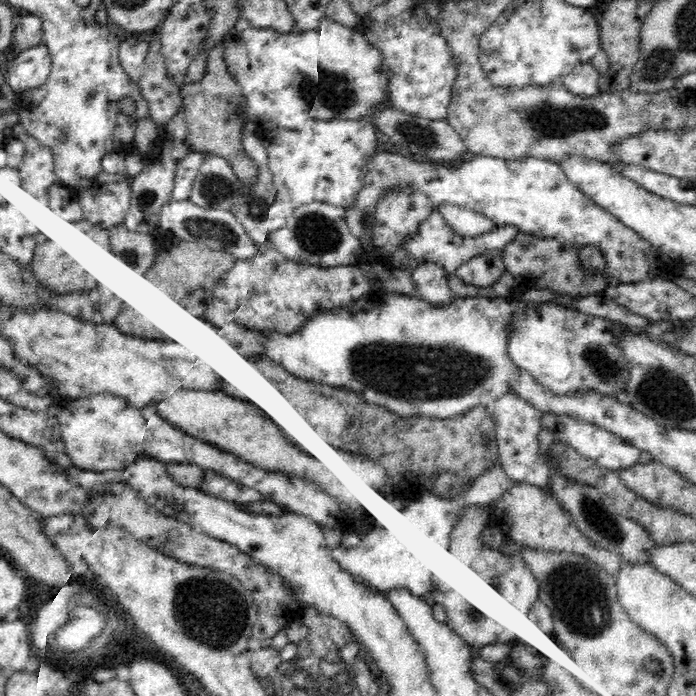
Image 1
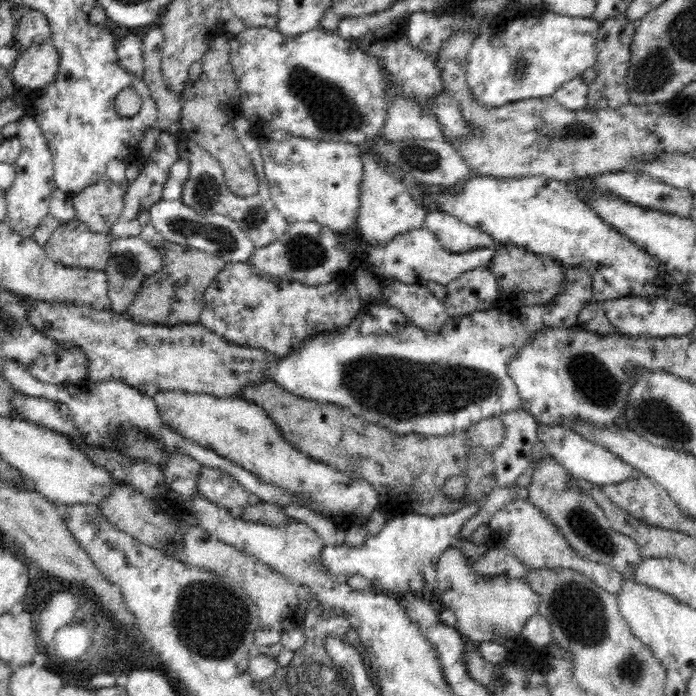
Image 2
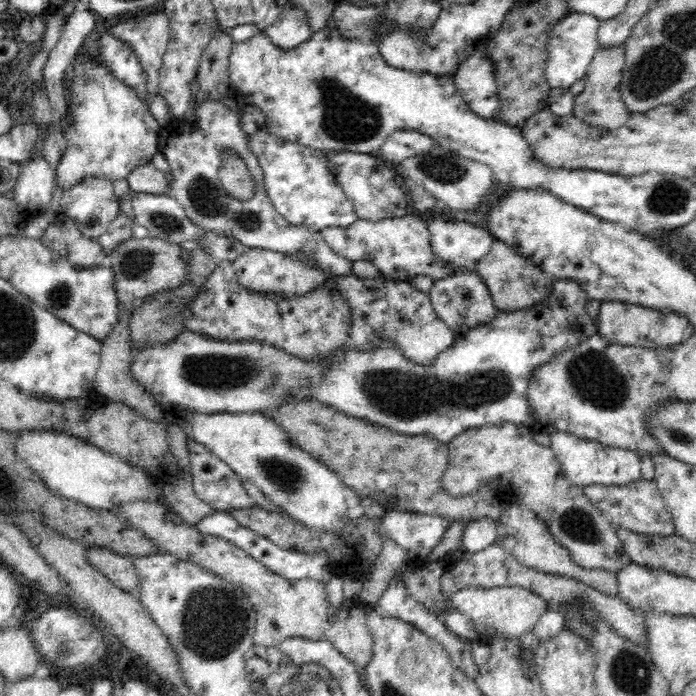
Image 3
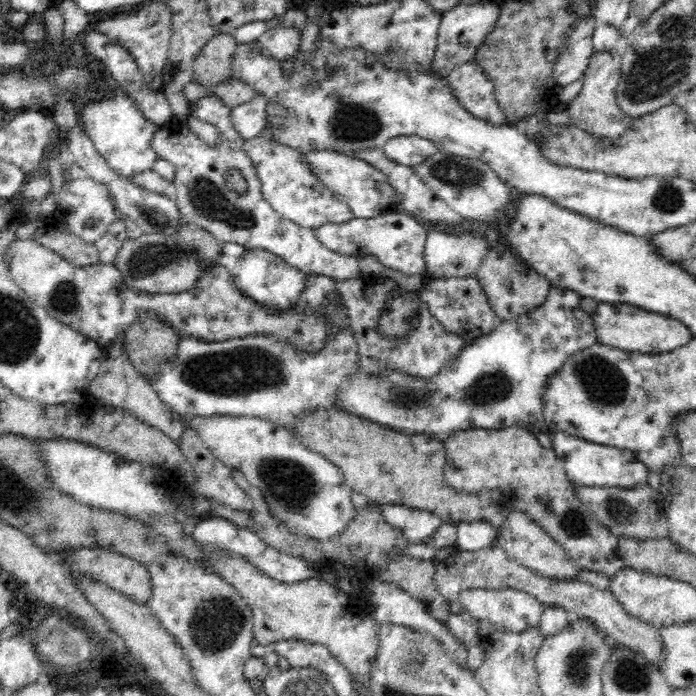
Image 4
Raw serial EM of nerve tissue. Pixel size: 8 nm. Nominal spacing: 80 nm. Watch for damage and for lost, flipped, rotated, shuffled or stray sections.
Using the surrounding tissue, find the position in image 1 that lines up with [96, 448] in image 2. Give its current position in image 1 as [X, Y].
[86, 464]

